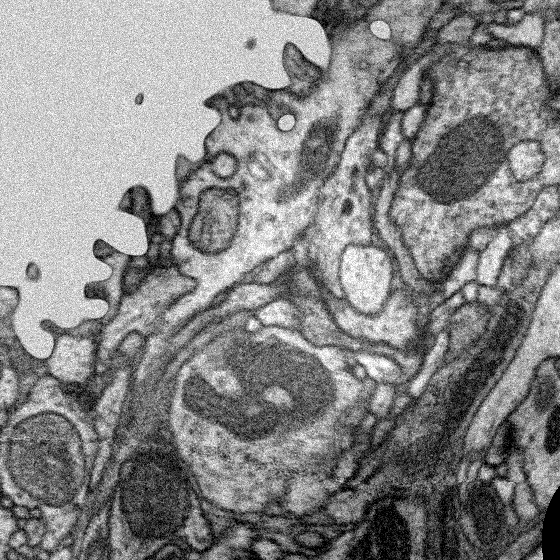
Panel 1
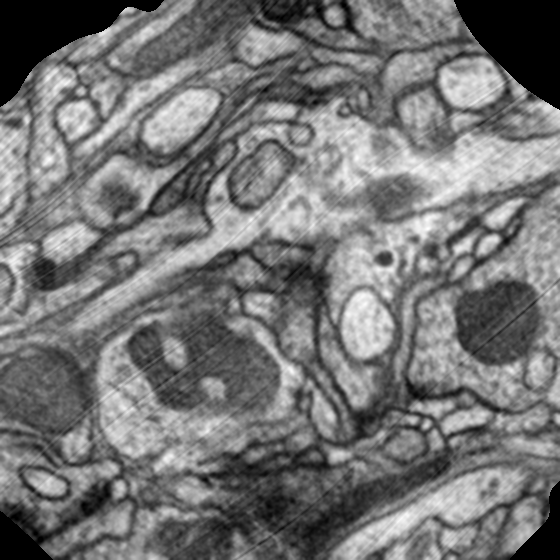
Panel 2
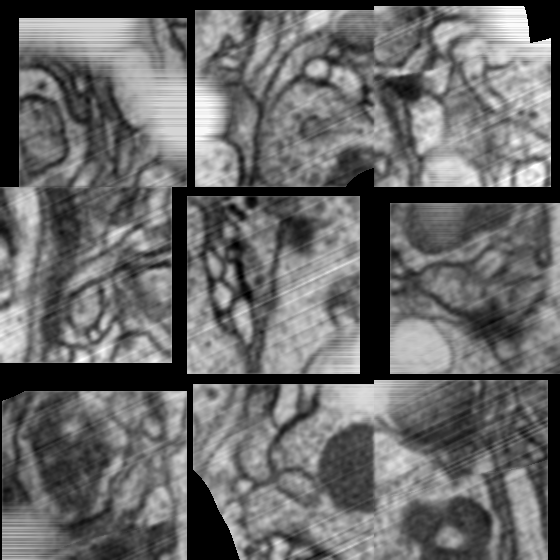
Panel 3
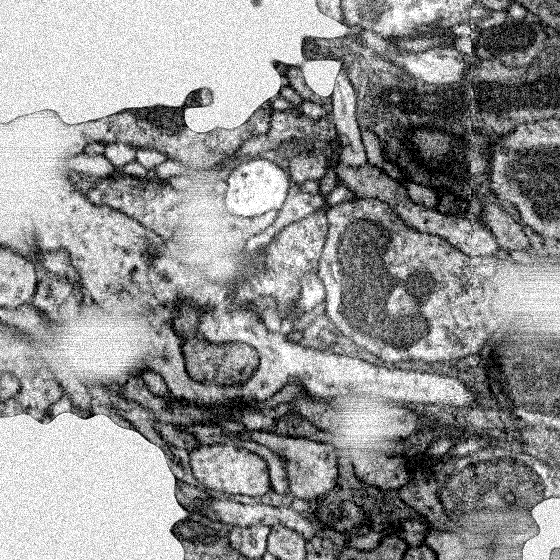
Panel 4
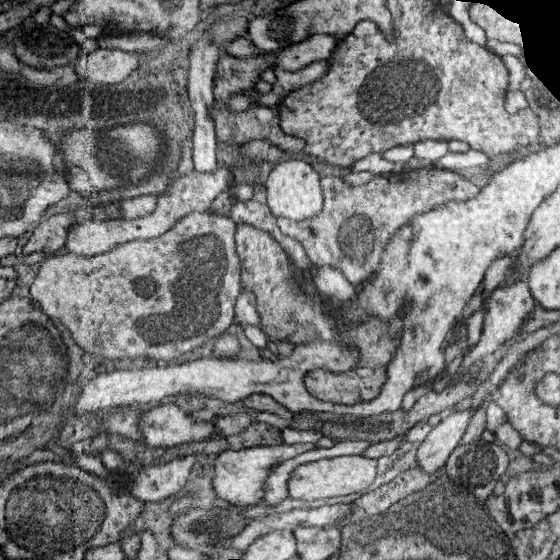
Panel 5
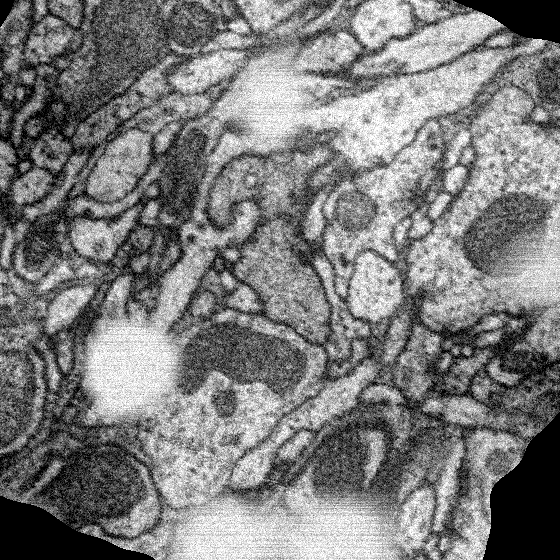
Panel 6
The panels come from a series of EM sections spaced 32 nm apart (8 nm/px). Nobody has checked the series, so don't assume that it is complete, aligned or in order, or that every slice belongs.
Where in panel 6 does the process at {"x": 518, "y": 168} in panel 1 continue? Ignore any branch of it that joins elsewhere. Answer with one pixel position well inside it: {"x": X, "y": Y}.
{"x": 553, "y": 332}

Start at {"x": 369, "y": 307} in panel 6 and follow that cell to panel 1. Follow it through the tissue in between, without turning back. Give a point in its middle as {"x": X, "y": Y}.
{"x": 365, "y": 276}

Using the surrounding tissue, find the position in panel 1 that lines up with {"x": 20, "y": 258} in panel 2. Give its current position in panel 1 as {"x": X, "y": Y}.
{"x": 50, "y": 396}

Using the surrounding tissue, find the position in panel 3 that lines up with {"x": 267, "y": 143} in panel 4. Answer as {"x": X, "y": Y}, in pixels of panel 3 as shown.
{"x": 156, "y": 328}

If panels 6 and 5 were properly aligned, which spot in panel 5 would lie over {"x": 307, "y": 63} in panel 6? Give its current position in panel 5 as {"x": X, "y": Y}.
{"x": 491, "y": 339}

